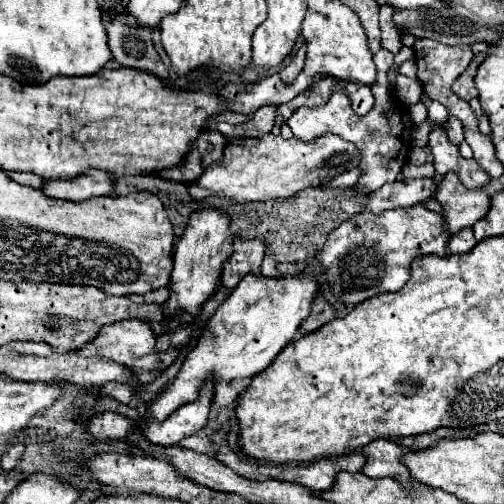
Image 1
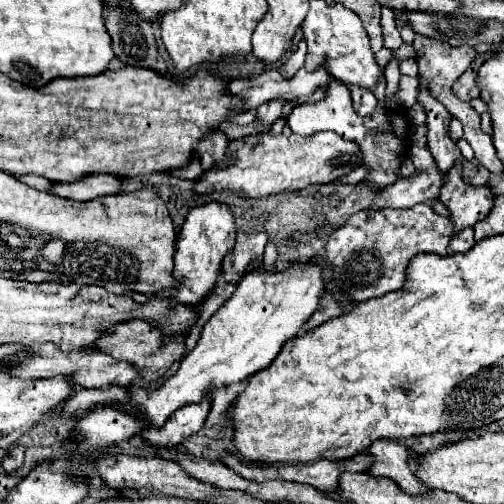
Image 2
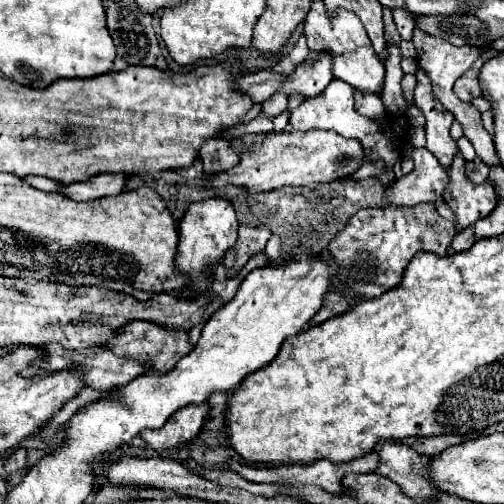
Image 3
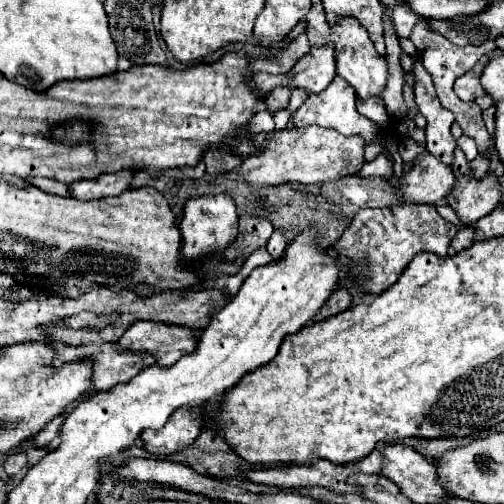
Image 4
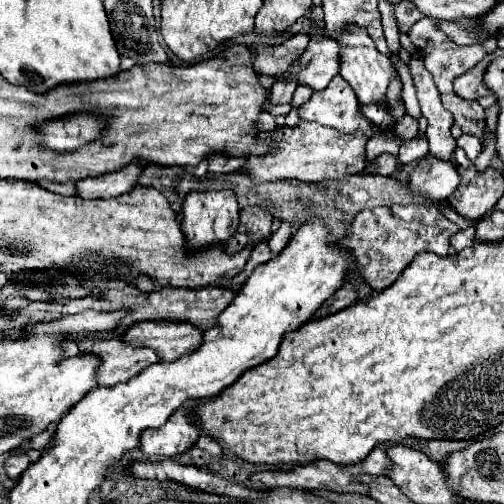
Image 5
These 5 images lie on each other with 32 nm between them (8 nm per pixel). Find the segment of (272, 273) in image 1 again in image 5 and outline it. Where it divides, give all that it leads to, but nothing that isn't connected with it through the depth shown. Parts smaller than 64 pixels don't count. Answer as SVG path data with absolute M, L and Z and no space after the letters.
M282 224L282 226L272 234L272 238L268 240L268 248L270 248L270 252L272 252L274 256L278 256L278 254L284 250L284 246L288 244L290 234L292 234L292 228L288 228L288 224Z

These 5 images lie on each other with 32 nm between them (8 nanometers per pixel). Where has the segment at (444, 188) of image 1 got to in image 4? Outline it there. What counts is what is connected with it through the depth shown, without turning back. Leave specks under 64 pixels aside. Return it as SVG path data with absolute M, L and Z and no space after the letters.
M460 148L456 150L452 160L452 172L456 176L456 184L446 200L464 226L472 226L478 218L486 216L500 204L502 194L498 180L488 174L484 180L476 182Z

